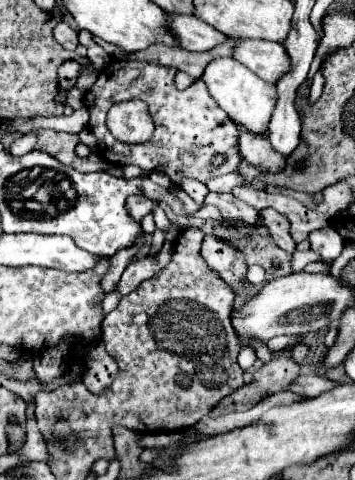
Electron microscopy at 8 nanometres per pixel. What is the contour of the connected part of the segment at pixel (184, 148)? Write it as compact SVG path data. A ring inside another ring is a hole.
M114 60L108 64L96 84L86 92L84 102L90 112L88 130L96 136L96 150L112 164L136 164L146 172L160 170L170 176L174 184L180 184L182 178L196 178L200 182L210 180L212 176L220 176L226 172L238 172L240 152L238 152L238 130L228 114L210 98L206 84L196 80L186 90L178 90L174 86L174 68L164 68L158 64L138 62L138 60ZM124 100L144 100L148 104L150 116L156 124L156 130L148 142L142 144L124 144L118 142L108 126L106 114L112 104ZM222 154L224 162L214 168L212 158Z

